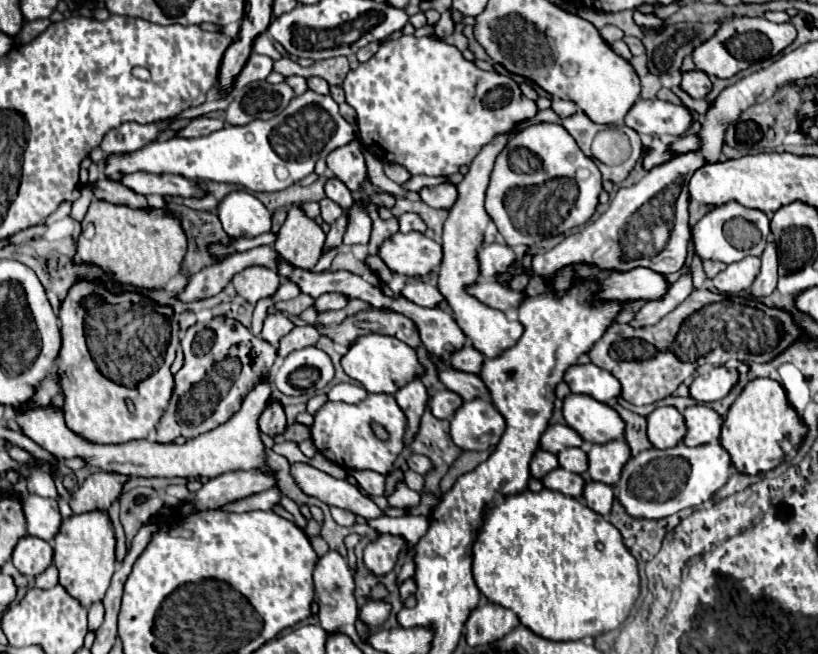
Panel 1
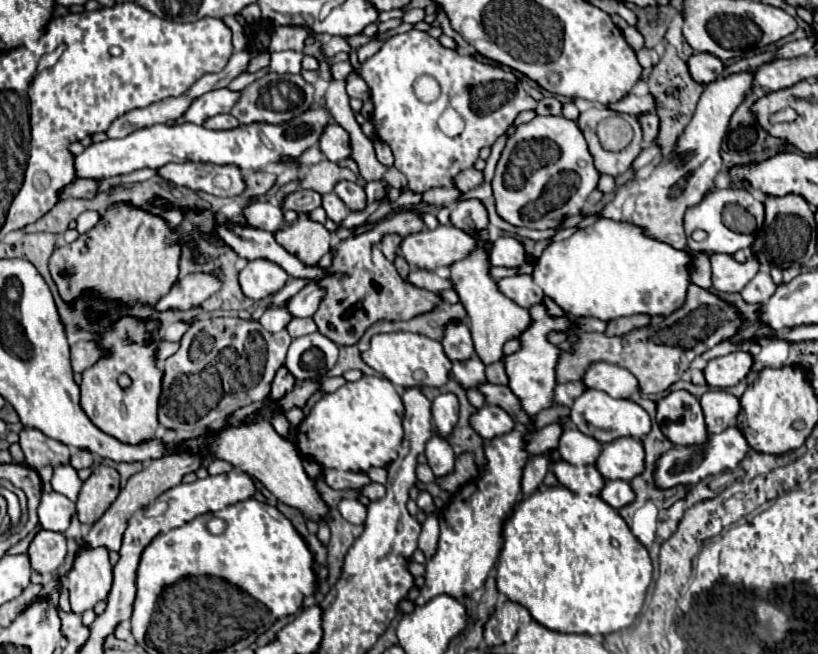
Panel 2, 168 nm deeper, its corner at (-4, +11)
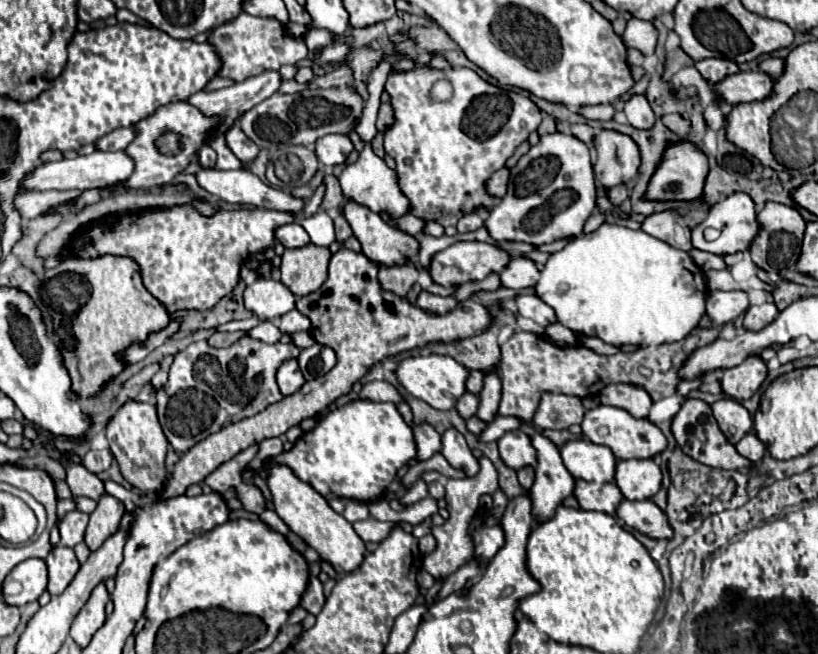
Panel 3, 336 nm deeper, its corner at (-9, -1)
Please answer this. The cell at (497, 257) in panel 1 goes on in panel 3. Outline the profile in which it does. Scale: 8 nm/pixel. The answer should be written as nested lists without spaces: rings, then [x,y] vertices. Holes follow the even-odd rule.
[[[513,257],[509,265],[501,271],[501,285],[511,289],[533,287],[539,281],[539,269],[527,257]]]

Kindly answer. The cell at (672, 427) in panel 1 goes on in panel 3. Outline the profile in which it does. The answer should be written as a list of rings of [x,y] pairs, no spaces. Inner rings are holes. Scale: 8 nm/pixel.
[[[685,399],[679,413],[673,417],[671,423],[671,431],[673,437],[677,439],[679,447],[683,449],[685,455],[693,457],[695,461],[709,465],[709,467],[719,467],[719,469],[741,469],[741,467],[751,467],[751,463],[747,463],[747,459],[743,459],[735,447],[725,439],[725,435],[721,433],[711,407],[701,401],[701,399]]]

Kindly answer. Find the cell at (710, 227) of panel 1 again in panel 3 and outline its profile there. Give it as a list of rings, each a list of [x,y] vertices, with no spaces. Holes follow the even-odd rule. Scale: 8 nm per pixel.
[[[733,193],[725,199],[721,199],[719,203],[715,203],[709,209],[707,219],[693,229],[693,247],[699,249],[699,251],[707,251],[707,253],[725,257],[725,255],[733,255],[733,253],[739,253],[739,251],[747,251],[757,235],[759,235],[759,223],[757,223],[757,209],[755,209],[753,199],[747,193]],[[707,227],[721,229],[721,237],[717,241],[705,241],[703,231]]]

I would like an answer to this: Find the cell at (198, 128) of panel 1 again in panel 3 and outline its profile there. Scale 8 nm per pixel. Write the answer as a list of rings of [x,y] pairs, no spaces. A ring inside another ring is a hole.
[[[233,125],[225,133],[225,143],[235,153],[235,157],[241,159],[243,163],[251,163],[257,157],[257,153],[259,153],[259,147],[237,125]]]

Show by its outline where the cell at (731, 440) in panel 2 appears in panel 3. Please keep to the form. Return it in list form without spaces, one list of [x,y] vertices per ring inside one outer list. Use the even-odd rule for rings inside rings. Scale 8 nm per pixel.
[[[747,433],[747,435],[735,445],[735,449],[737,449],[739,455],[743,455],[745,459],[749,459],[751,463],[759,463],[761,457],[765,455],[763,443],[761,443],[761,441],[757,439],[757,435],[753,435],[753,433]]]

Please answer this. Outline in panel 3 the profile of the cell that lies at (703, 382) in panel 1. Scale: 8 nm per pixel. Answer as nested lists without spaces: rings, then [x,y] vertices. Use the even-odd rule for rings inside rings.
[[[747,357],[741,365],[725,369],[721,377],[721,389],[729,397],[743,401],[749,399],[765,381],[767,377],[767,365],[761,357]]]

